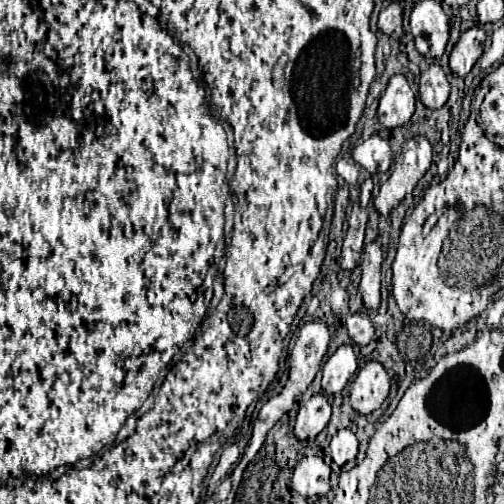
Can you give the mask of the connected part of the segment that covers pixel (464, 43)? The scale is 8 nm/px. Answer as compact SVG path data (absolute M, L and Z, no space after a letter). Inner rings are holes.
M474 26L470 30L466 30L460 40L456 42L452 54L450 54L450 70L456 76L466 76L474 62L482 56L484 50L484 30L480 26Z

